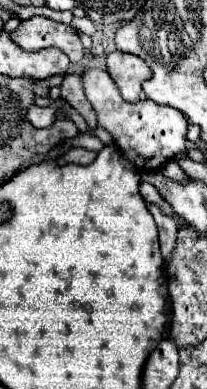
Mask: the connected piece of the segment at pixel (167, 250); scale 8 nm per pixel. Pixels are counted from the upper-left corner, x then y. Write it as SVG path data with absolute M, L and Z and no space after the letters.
M149 206L149 212L155 218L155 224L159 228L159 242L161 242L161 254L163 260L169 262L169 258L173 258L173 250L175 250L175 242L177 242L177 220L161 214L159 206Z

